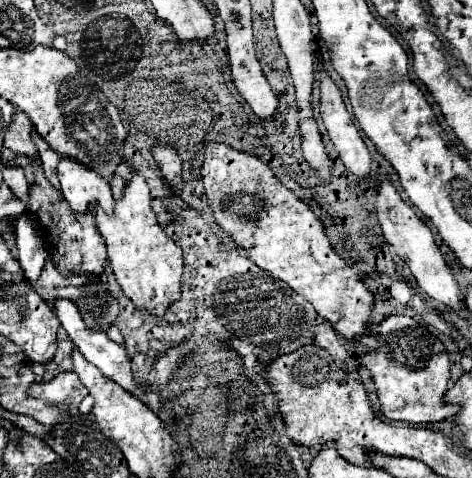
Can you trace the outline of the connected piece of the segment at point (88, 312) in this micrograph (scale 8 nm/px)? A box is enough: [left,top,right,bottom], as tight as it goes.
[35,259,119,331]

